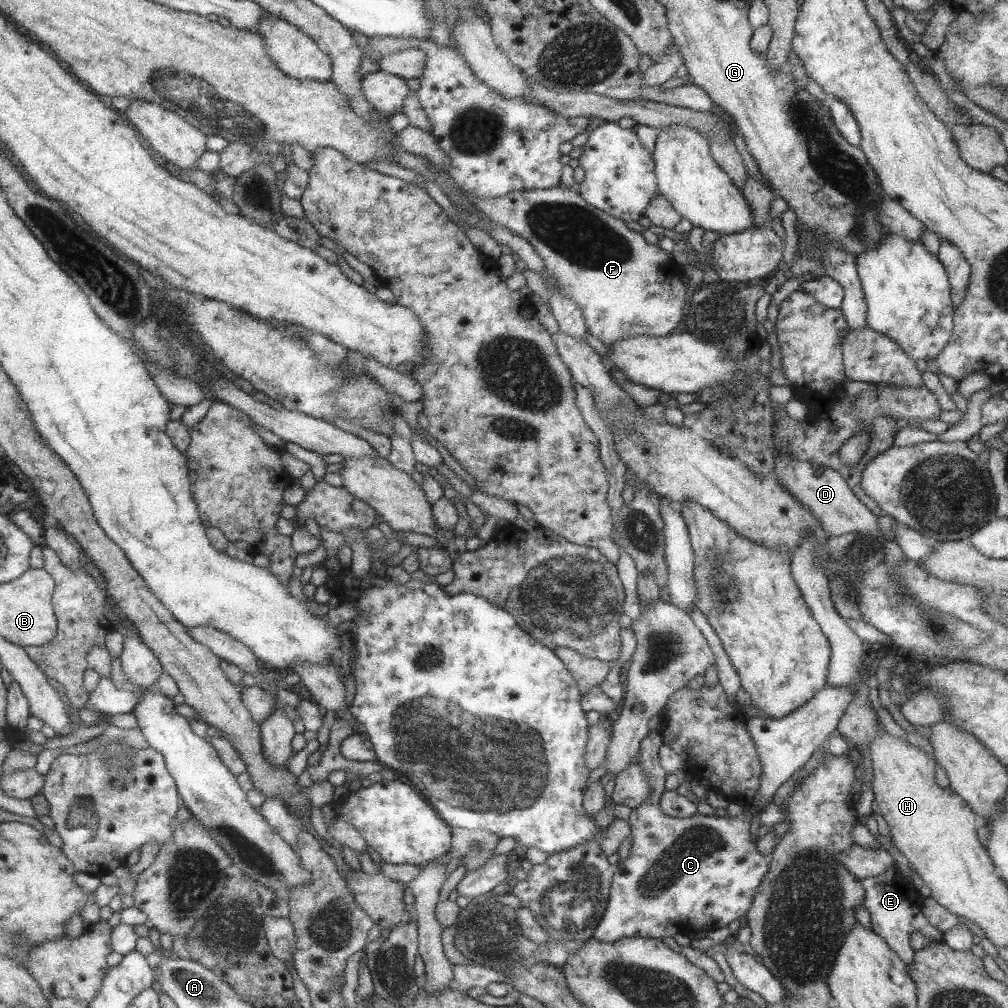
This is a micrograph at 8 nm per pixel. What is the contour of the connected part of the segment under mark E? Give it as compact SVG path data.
M891 865L881 874L867 877L860 880L860 885L864 887L863 907L867 909L870 915L871 930L876 932L888 946L900 957L907 966L914 956L914 950L911 945L911 936L913 933L927 935L932 940L941 942L944 938L944 932L931 926L927 919L921 914L921 904L923 898L917 892L917 886L905 874L899 872L898 868Z

